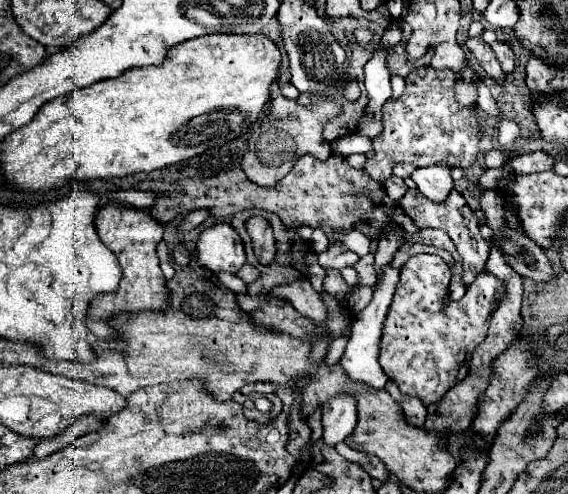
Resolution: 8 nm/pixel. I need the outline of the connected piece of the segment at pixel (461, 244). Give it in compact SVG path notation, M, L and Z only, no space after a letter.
M407 190L407 194L401 198L401 204L403 202L407 204L407 206L403 206L403 210L415 222L415 226L419 226L419 228L439 228L439 230L449 234L449 238L455 242L457 252L463 258L463 282L471 284L477 278L477 274L481 274L485 270L485 262L489 258L489 242L481 236L479 218L467 206L465 198L457 190L453 190L443 204L435 204L435 202L427 200L425 196L421 196L417 190Z

